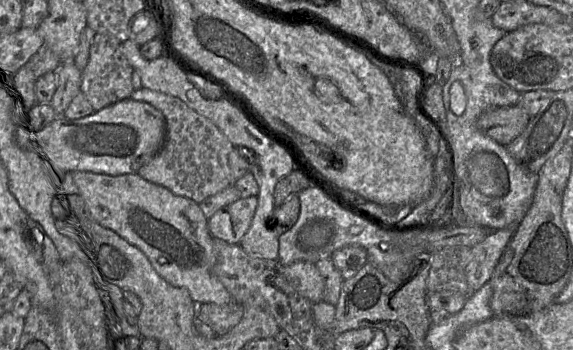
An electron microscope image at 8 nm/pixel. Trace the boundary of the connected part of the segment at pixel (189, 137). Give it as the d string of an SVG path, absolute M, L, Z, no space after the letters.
M142 87L134 90L131 97L159 109L166 122L162 148L137 172L142 178L198 204L232 184L228 156L235 147L214 123L167 93Z

